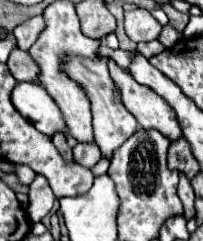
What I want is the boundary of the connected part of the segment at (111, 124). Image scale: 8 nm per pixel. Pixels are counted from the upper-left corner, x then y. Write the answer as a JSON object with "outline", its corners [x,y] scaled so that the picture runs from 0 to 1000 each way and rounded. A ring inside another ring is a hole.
{"outline":[[[340,237],[320,295],[369,328],[409,369],[429,378],[448,411],[448,461],[458,461],[458,552],[468,552],[468,593],[488,602],[507,651],[547,651],[547,627],[567,627],[586,602],[606,602],[685,527],[665,485],[606,444],[586,361],[557,344],[537,303],[522,249],[448,253],[448,245],[399,245],[399,237]]]}

